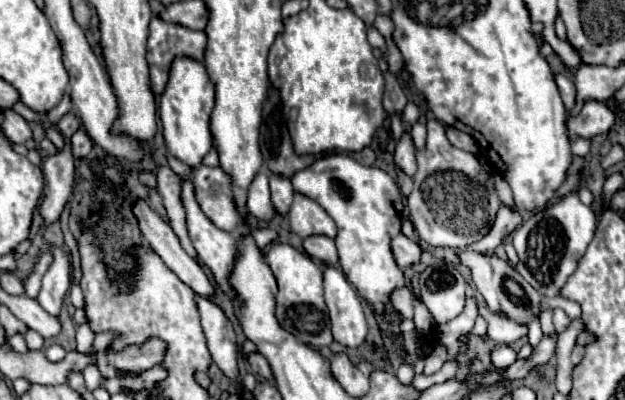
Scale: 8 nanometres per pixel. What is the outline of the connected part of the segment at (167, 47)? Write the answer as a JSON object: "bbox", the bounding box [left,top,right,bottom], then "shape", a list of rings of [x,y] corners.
{"bbox":[146,16,206,96],"shape":[[[154,16],[150,20],[150,36],[148,36],[148,50],[146,50],[146,62],[150,66],[150,88],[156,96],[160,96],[166,88],[168,76],[170,76],[170,66],[176,58],[188,56],[194,60],[202,60],[206,52],[206,32],[204,30],[190,30],[186,26],[178,26],[172,22],[162,20],[160,16]]]}

